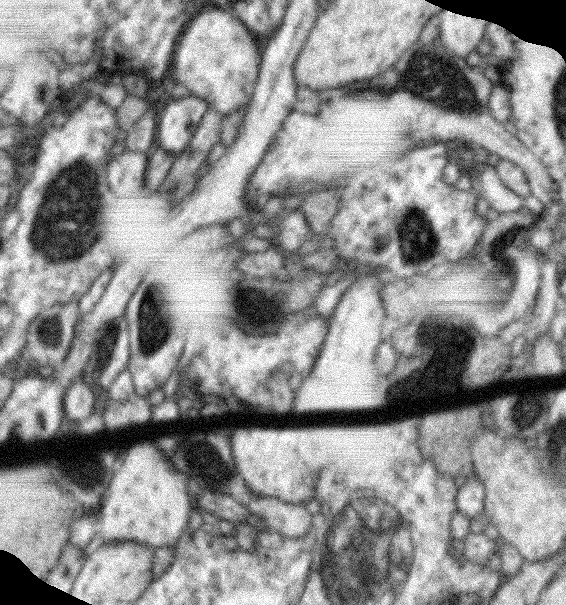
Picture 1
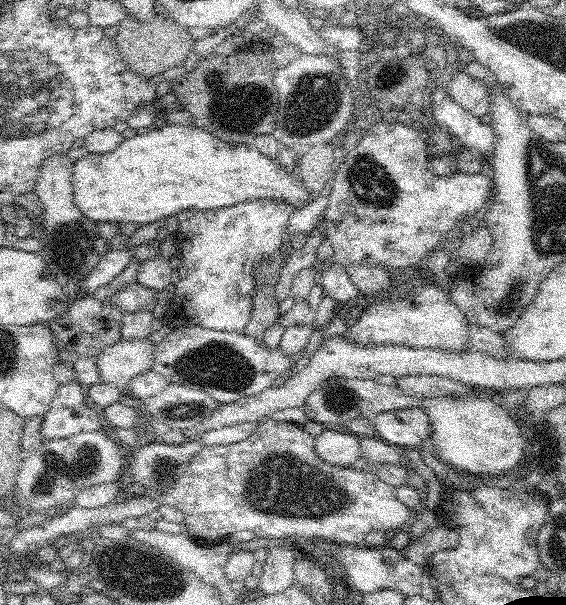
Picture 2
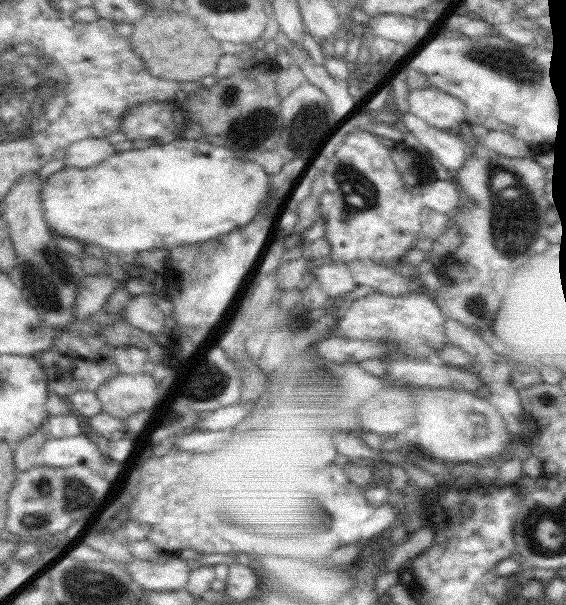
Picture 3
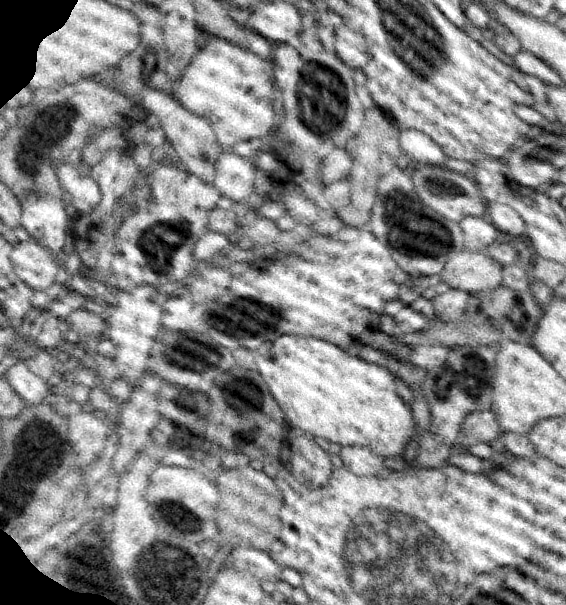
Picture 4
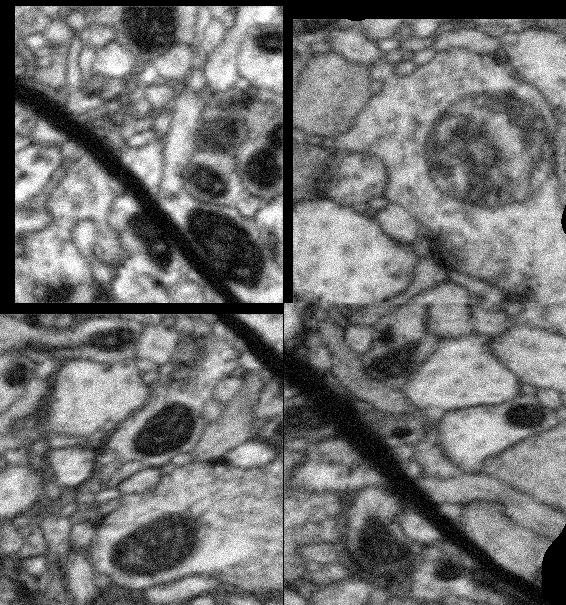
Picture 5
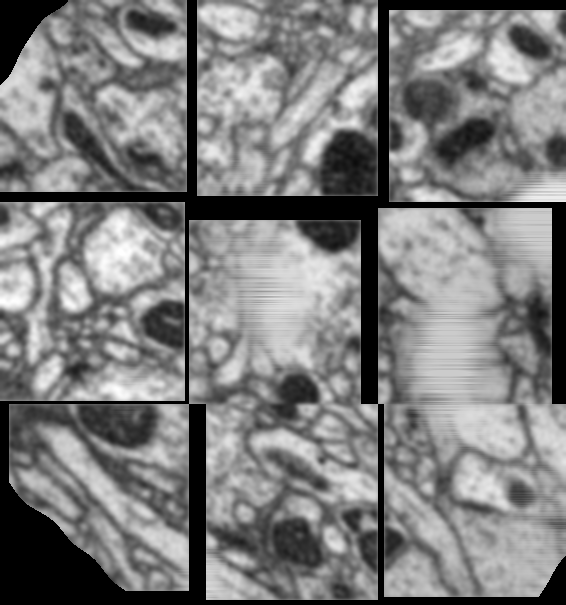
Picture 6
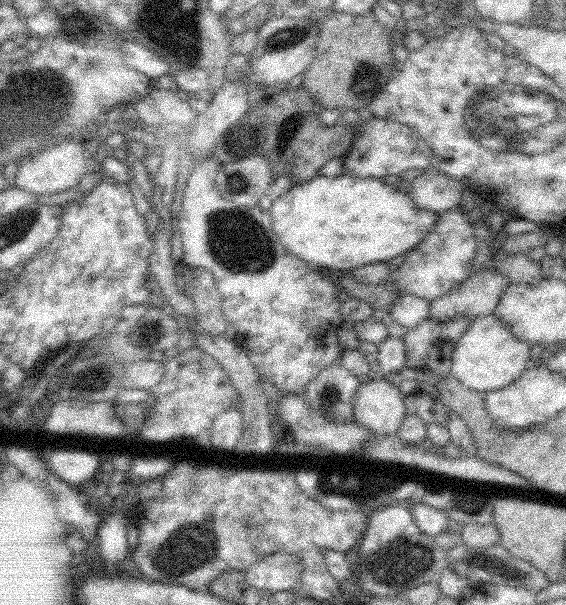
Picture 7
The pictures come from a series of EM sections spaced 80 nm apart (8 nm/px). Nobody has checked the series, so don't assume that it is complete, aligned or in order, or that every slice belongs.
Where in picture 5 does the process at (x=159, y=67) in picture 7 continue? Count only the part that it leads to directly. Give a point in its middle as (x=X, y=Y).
(x=112, y=61)

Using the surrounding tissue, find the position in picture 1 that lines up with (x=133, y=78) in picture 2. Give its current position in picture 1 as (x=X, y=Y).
(x=417, y=439)

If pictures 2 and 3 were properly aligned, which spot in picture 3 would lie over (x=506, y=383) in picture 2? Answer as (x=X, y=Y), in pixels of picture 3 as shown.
(x=483, y=368)

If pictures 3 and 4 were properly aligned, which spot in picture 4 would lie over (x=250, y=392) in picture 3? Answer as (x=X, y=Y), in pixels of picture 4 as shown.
(x=370, y=164)

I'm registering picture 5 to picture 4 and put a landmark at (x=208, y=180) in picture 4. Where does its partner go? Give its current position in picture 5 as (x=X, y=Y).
(x=144, y=320)

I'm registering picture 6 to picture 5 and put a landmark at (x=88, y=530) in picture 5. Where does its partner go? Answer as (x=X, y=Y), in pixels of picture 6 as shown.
(x=64, y=369)

